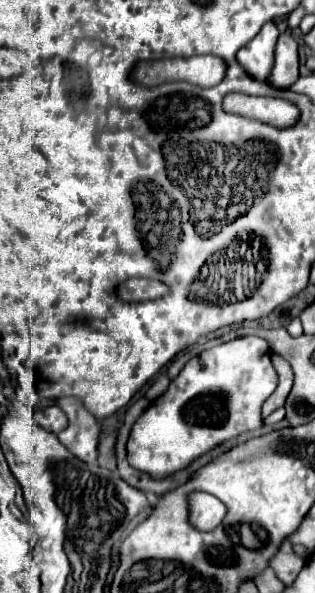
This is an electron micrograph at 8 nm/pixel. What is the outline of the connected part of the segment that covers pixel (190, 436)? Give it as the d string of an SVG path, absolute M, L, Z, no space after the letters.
M239 337L189 359L169 389L151 401L131 427L127 441L131 467L151 473L151 477L165 477L187 467L211 447L243 431L261 427L261 405L275 391L277 383L269 357L267 341L259 337Z

